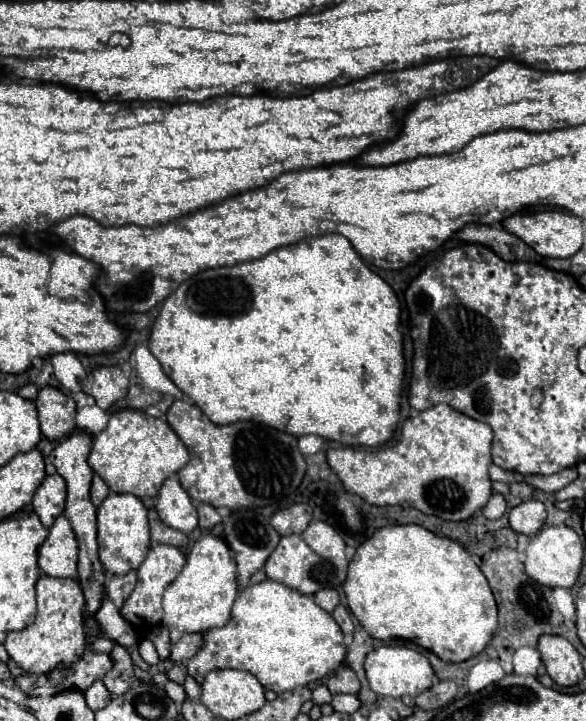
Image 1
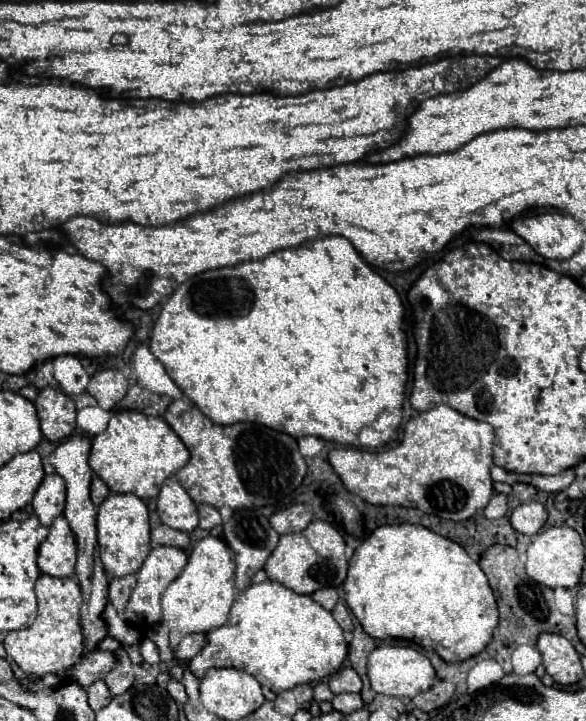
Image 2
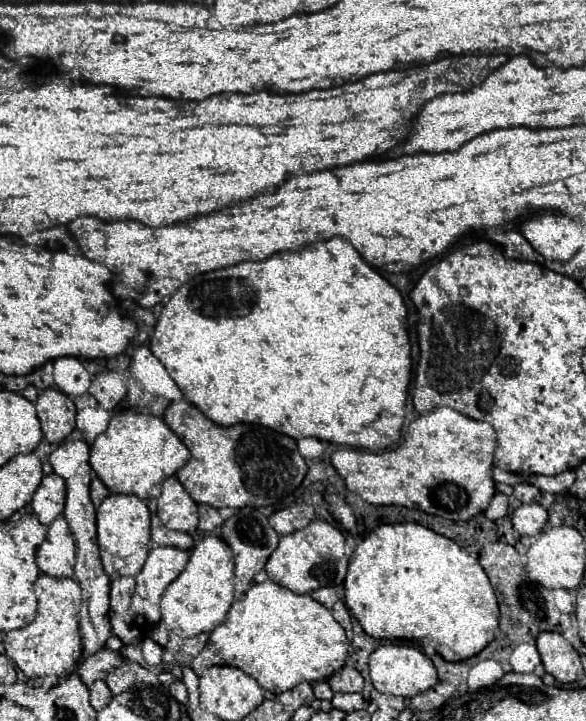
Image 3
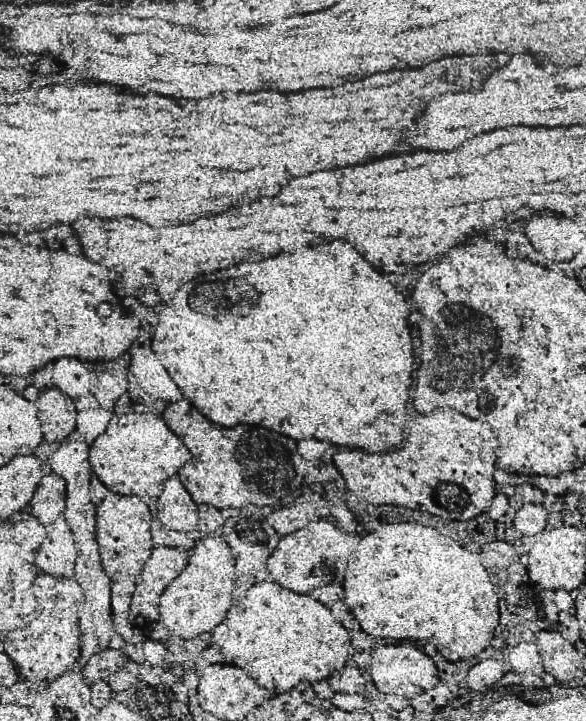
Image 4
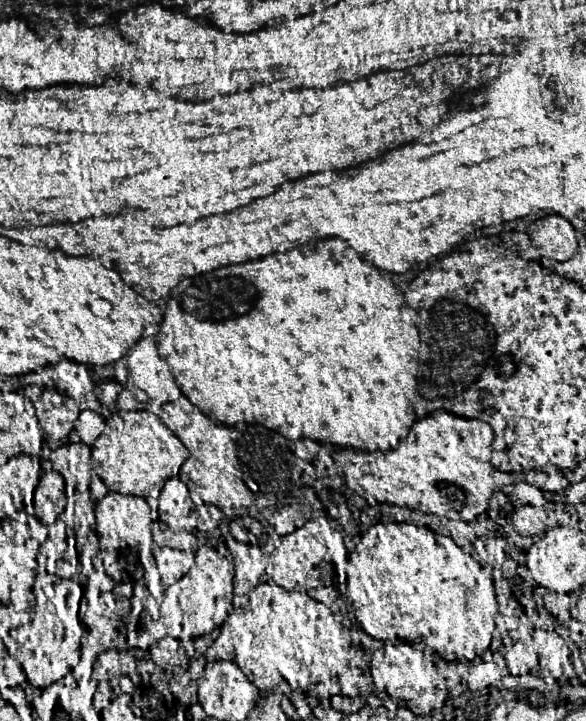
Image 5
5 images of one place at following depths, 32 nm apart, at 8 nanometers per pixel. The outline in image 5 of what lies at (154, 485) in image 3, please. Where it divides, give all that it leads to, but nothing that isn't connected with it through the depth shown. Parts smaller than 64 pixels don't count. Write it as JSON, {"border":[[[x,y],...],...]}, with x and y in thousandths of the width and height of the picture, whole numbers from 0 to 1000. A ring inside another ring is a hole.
{"border":[[[242,569],[242,571],[198,571],[188,583],[181,596],[160,610],[154,621],[154,644],[177,666],[177,674],[188,682],[225,685],[242,691],[270,691],[276,674],[287,663],[304,660],[311,644],[324,635],[324,627],[300,607],[270,577]]]}

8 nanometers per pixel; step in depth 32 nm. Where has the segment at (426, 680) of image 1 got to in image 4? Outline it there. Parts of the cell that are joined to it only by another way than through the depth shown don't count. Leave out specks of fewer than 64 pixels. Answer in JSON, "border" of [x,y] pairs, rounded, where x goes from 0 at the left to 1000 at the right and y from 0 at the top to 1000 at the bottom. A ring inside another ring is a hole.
{"border":[[[655,893],[642,899],[631,913],[631,938],[642,957],[676,968],[706,968],[710,963],[741,954],[747,946],[737,915],[696,893]]]}

